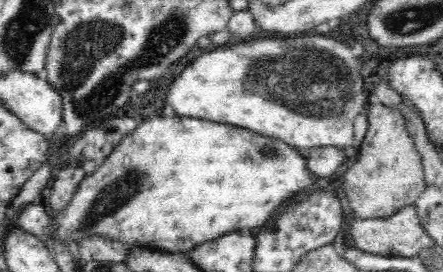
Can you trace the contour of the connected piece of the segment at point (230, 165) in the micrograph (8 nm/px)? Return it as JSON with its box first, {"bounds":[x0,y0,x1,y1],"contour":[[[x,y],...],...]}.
{"bounds":[49,115,313,253],"contour":[[[158,115],[144,120],[126,135],[100,166],[80,181],[69,205],[52,217],[49,234],[65,246],[69,241],[79,244],[86,237],[98,235],[111,237],[127,247],[189,253],[203,241],[217,239],[241,227],[263,227],[277,207],[299,191],[305,191],[311,183],[313,173],[306,168],[303,152],[283,141],[234,125]]]}

